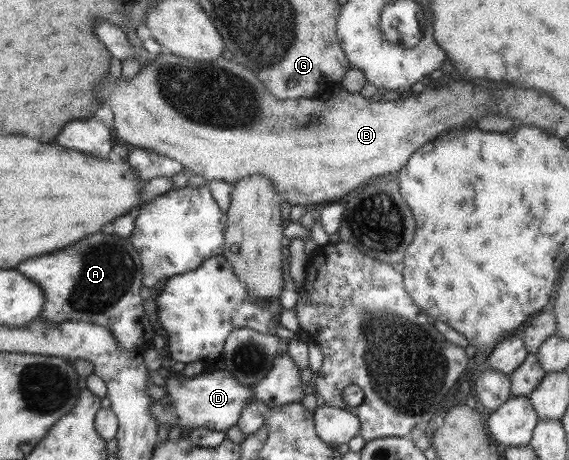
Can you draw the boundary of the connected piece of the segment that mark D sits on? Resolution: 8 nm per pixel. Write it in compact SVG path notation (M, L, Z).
M216 370L209 373L200 372L194 377L184 377L181 373L170 372L170 375L166 377L166 383L164 392L166 395L162 399L152 399L150 403L150 414L154 414L154 420L158 422L158 427L171 428L178 424L179 428L208 428L212 432L226 432L228 428L236 425L238 417L240 417L240 411L242 407L248 403L248 401L254 400L252 387L244 387L238 382L232 374L228 374L226 370Z

